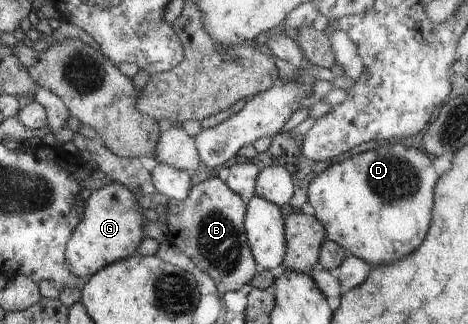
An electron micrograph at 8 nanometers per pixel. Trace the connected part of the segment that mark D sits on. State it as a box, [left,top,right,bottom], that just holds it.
[307,143,439,267]

